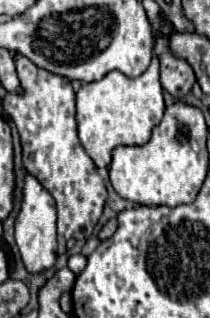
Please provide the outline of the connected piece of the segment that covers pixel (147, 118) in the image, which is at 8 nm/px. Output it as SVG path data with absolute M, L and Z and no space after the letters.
M154 57L150 67L136 79L112 71L100 81L84 83L76 93L78 137L96 167L108 167L112 149L118 145L144 145L152 129L164 115L164 99L160 85L160 59Z

